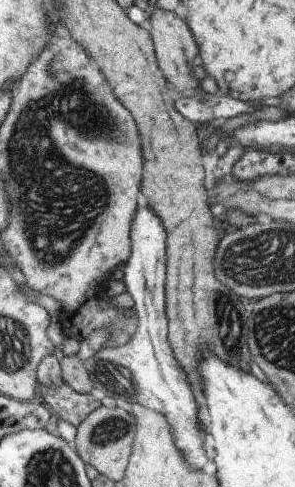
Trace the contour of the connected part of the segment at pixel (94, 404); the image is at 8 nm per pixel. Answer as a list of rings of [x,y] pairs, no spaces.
[[[39,381],[38,393],[39,400],[52,409],[54,416],[76,429],[101,407],[98,393],[78,392],[67,382],[54,387],[46,386]]]

